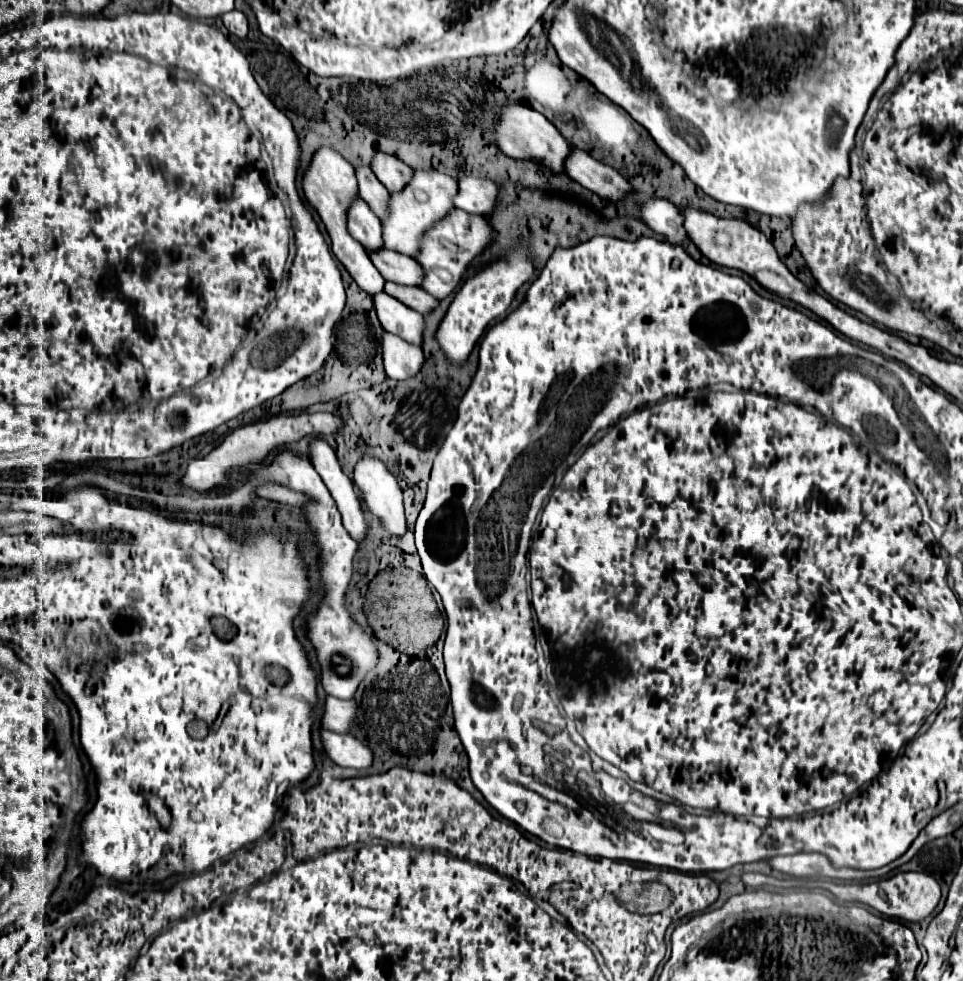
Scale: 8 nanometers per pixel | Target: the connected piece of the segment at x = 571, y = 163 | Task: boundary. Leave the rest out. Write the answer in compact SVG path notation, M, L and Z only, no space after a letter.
M570 147L564 171L582 187L594 191L596 195L608 201L618 201L632 189L630 183L616 169L600 163L590 153L578 147Z

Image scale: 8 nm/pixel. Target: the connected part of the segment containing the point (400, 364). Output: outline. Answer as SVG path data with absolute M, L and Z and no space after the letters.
M382 331L380 337L380 347L382 347L382 359L384 359L384 369L390 379L410 379L412 375L418 373L418 367L422 367L422 349L416 347L414 343L408 343L400 339L394 333Z

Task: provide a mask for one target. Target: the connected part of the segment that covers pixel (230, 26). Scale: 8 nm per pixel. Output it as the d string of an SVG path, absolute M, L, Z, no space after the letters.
M228 11L228 13L224 13L222 15L222 23L224 23L224 27L230 31L230 33L234 33L236 37L240 37L240 39L244 39L246 35L248 35L248 19L246 19L246 15L242 13L242 11Z

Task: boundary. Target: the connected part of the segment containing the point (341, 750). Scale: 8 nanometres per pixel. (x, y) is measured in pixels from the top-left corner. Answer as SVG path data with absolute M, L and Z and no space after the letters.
M324 729L322 743L328 757L336 765L352 767L352 769L370 769L374 763L372 749L364 741L356 739L354 735L338 735Z

